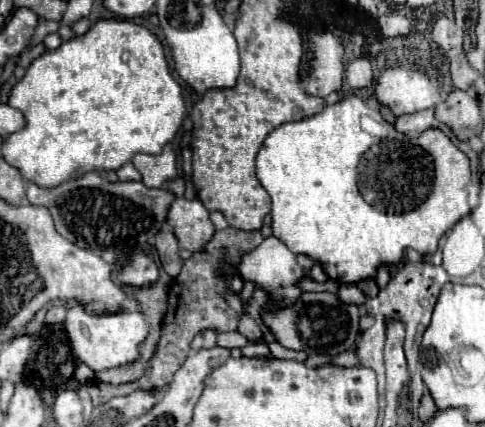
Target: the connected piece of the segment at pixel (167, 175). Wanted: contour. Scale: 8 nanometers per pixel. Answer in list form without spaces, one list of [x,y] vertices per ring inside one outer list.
[[[165,145],[159,155],[137,153],[133,157],[133,165],[141,173],[147,187],[161,187],[177,177],[177,155],[171,145]]]

